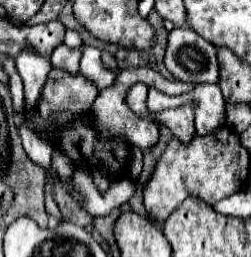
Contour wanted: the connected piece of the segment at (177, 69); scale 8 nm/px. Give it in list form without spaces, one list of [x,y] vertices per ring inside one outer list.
[[[175,27],[169,33],[165,67],[177,81],[183,83],[217,83],[219,81],[219,61],[217,47],[203,41],[189,27]]]

